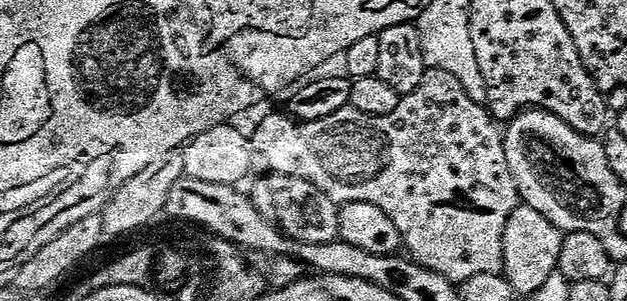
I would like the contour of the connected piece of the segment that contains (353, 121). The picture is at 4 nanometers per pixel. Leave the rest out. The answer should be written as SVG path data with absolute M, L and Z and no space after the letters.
M429 69L426 70L423 81L419 81L419 89L415 89L409 95L402 95L395 113L387 113L387 117L367 117L367 113L359 113L359 109L350 106L339 109L339 113L331 113L331 117L323 117L319 121L307 121L306 123L285 113L269 115L254 129L253 135L251 131L251 150L253 162L258 168L262 167L260 169L262 172L305 179L323 193L327 193L327 197L331 197L333 202L338 205L370 203L383 209L383 213L387 213L387 217L391 217L391 221L395 221L395 229L399 229L402 244L407 251L409 247L408 254L416 262L420 263L422 267L439 273L450 283L460 285L476 275L490 274L498 266L505 223L519 205L515 179L511 175L511 169L508 168L507 153L504 152L503 135L499 129L497 132L496 126L498 127L498 124L488 110L482 104L471 101L467 89L463 89L463 85L459 85L459 77L451 77L451 73L446 71Z

